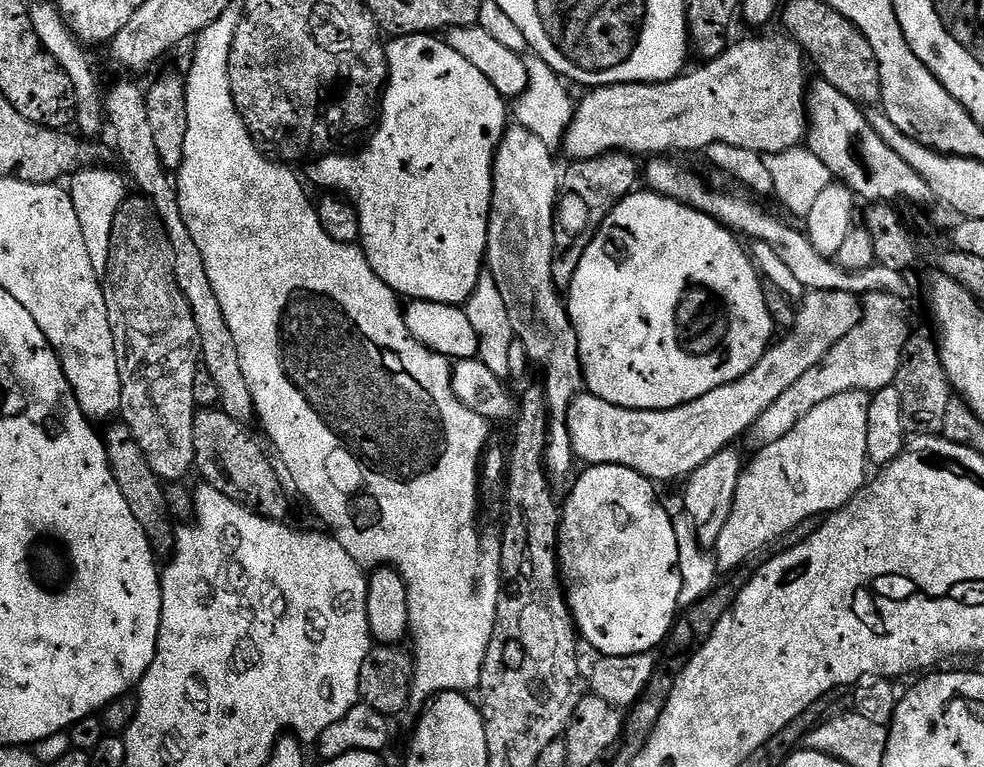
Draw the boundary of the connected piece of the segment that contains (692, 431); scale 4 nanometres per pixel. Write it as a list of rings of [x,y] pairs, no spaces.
[[[778,342],[773,343],[753,370],[748,371],[741,379],[720,386],[717,390],[704,394],[702,398],[695,399],[694,402],[668,411],[630,410],[610,404],[592,393],[582,392],[572,401],[566,417],[573,455],[579,461],[584,460],[583,463],[588,466],[594,464],[626,466],[658,484],[678,478],[685,479],[704,462],[708,462],[712,456],[731,447],[733,441],[743,433],[744,435],[749,433],[758,418],[810,370],[808,366],[794,366],[790,360],[794,358],[790,356],[792,352],[796,350],[780,350]]]

